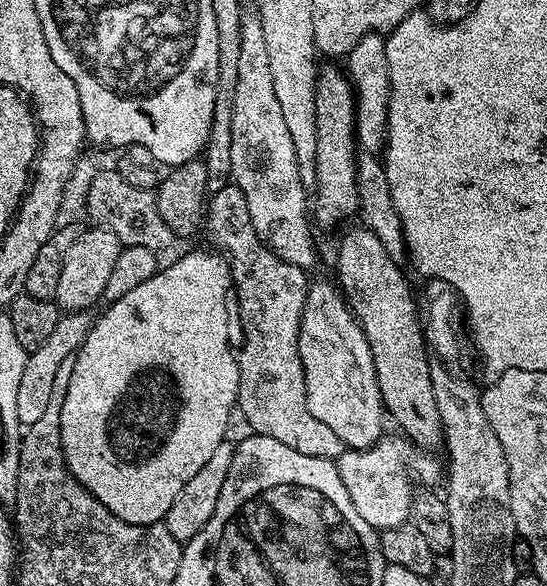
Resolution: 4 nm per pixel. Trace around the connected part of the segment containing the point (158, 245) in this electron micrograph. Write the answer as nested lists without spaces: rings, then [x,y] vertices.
[[[110,168],[91,180],[86,190],[86,210],[90,213],[89,221],[93,225],[108,228],[108,232],[116,232],[123,246],[163,252],[176,242],[172,228],[168,228],[168,224],[164,224],[164,216],[160,216],[155,191],[132,188],[128,180],[119,176],[117,169]]]

